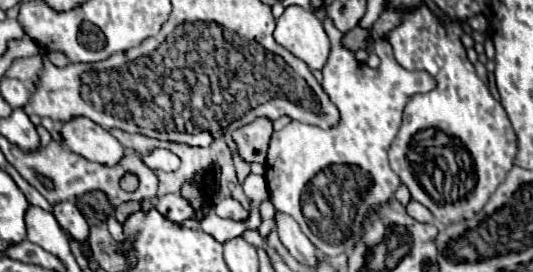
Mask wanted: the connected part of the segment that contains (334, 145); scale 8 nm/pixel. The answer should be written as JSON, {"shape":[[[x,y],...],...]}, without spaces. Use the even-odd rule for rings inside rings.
{"shape":[[[325,18],[325,32],[331,42],[331,54],[327,64],[323,66],[323,88],[329,94],[329,98],[337,104],[341,112],[341,122],[329,130],[321,130],[317,126],[291,122],[283,130],[277,130],[271,134],[269,150],[267,150],[267,162],[265,162],[265,180],[269,188],[269,196],[273,206],[279,212],[285,212],[297,220],[303,234],[315,244],[315,248],[327,256],[337,254],[349,254],[353,250],[353,244],[361,240],[363,234],[363,220],[367,212],[377,210],[381,202],[387,202],[401,180],[397,174],[393,174],[387,150],[401,126],[401,114],[409,98],[417,92],[429,92],[435,88],[435,80],[427,72],[409,72],[401,68],[395,58],[389,42],[385,38],[377,40],[377,56],[381,58],[381,66],[377,70],[365,66],[359,62],[353,52],[341,46],[343,34]]]}

